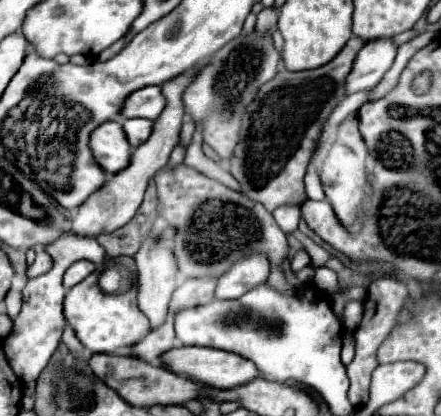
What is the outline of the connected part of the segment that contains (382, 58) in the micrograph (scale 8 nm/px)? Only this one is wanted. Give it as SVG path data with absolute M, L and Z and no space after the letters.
M390 39L368 41L356 55L352 71L346 77L346 95L372 89L392 67L396 45Z

